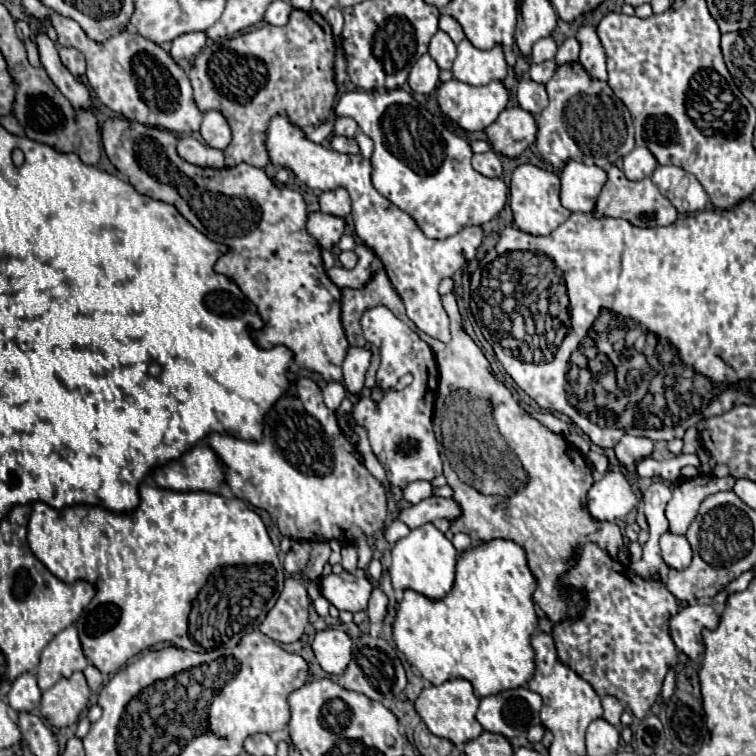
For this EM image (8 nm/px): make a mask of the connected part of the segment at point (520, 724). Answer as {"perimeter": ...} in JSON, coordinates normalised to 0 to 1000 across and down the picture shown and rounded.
{"perimeter":[[[685,909],[640,922],[635,927],[630,951],[640,967],[683,978],[696,972],[701,962],[714,959],[714,935],[717,922],[712,922],[712,917],[701,914],[698,909]]]}

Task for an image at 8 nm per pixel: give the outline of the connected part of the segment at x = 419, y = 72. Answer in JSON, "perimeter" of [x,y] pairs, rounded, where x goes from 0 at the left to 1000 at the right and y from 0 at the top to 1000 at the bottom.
{"perimeter":[[[563,70],[545,89],[542,102],[540,102],[540,110],[542,110],[542,115],[545,115],[548,123],[566,126],[566,123],[571,123],[577,118],[577,112],[582,107],[579,99],[582,99],[582,91],[579,91],[577,81]]]}

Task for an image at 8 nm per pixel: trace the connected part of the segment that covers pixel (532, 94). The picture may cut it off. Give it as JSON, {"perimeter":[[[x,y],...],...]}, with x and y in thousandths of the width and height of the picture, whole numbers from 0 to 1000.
{"perimeter":[[[688,107],[685,112],[685,136],[690,144],[696,144],[704,152],[717,149],[725,139],[725,126],[720,112],[706,110],[706,107]]]}

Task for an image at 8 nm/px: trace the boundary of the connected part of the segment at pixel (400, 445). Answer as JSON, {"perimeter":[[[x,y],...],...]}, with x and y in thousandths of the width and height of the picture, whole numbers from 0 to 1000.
{"perimeter":[[[511,406],[487,409],[479,417],[479,438],[481,448],[503,467],[503,485],[497,493],[500,512],[521,515],[526,501],[537,493],[545,493],[548,504],[529,517],[511,520],[500,533],[479,525],[468,533],[466,552],[487,570],[492,597],[505,612],[511,631],[521,644],[534,647],[537,642],[556,634],[571,636],[574,631],[585,628],[582,594],[571,565],[574,525],[579,517],[579,480],[574,475],[574,467],[537,427],[532,427]]]}

